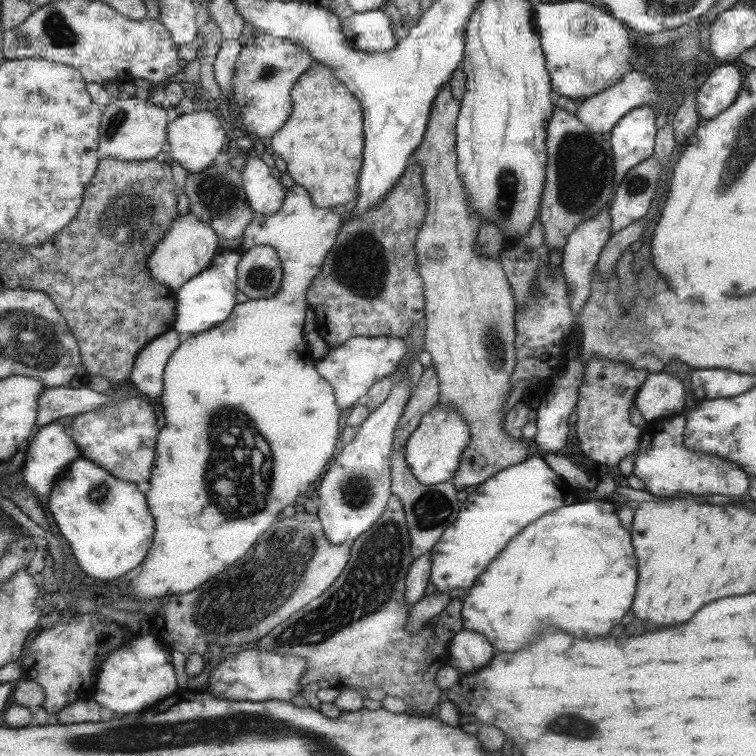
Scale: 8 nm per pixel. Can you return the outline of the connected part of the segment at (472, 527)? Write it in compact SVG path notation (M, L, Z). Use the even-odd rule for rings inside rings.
M538 453L477 484L475 491L460 503L455 522L441 533L428 552L432 560L429 583L435 586L435 594L448 594L453 588L471 588L515 534L550 510L566 505L563 498L567 492L563 484L565 480L561 480ZM517 488L521 494L517 494Z

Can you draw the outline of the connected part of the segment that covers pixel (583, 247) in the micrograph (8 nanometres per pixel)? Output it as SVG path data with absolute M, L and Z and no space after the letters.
M610 202L608 206L603 210L599 211L593 218L584 220L568 237L565 247L562 249L562 259L560 262L560 270L562 270L564 284L568 287L568 303L569 308L572 309L573 314L580 314L586 306L586 302L590 298L590 282L592 282L592 272L596 268L596 263L599 261L600 253L603 251L605 244L608 242L608 238L611 236L610 232L610 220L608 208L610 207Z

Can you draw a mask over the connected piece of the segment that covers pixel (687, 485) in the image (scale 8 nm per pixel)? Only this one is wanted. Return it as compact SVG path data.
M684 415L649 421L643 426L638 448L633 458L633 476L637 476L644 490L657 497L674 497L676 494L694 494L717 500L719 497L743 496L747 493L748 474L736 464L719 458L714 454L705 454L698 450L689 452L684 447Z

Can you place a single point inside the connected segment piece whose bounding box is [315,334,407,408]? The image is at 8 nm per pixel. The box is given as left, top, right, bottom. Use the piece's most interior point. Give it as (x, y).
(351, 368)

